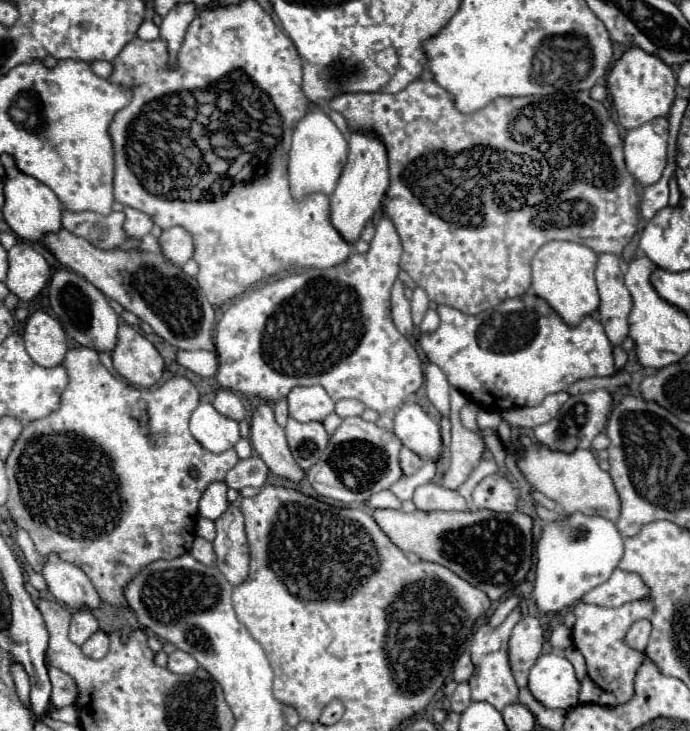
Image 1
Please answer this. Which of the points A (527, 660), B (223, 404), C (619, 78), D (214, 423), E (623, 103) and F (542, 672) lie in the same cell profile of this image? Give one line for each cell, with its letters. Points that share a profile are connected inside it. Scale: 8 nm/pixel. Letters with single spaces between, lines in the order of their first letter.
A
B
C E
D
F

